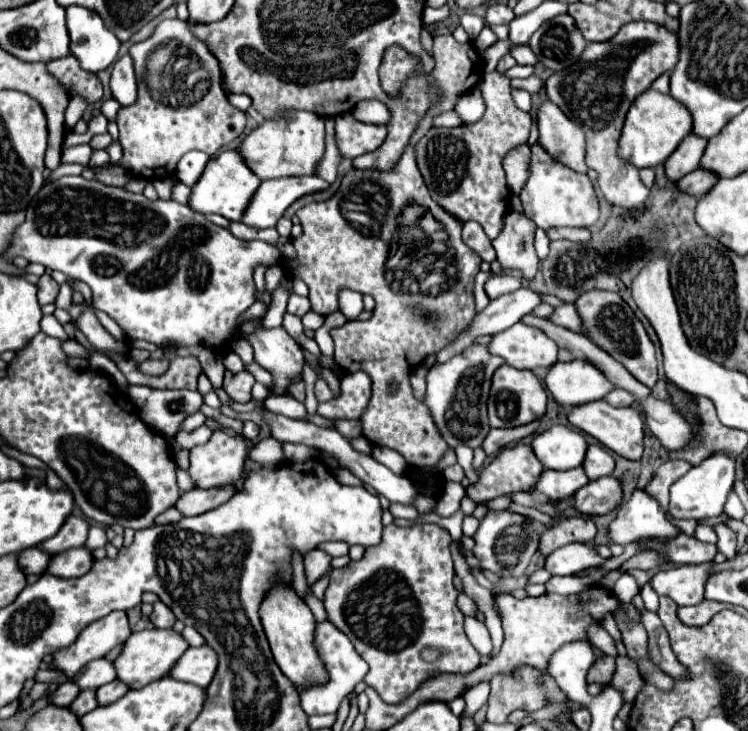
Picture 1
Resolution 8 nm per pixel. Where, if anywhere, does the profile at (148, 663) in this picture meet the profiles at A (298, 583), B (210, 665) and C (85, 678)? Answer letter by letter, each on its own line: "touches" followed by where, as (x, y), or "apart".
A: apart
B: touches (178, 659)
C: touches (115, 670)

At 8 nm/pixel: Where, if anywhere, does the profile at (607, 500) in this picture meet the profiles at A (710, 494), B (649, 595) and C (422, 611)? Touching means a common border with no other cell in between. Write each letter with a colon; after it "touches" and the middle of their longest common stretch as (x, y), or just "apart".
A: apart
B: apart
C: apart

